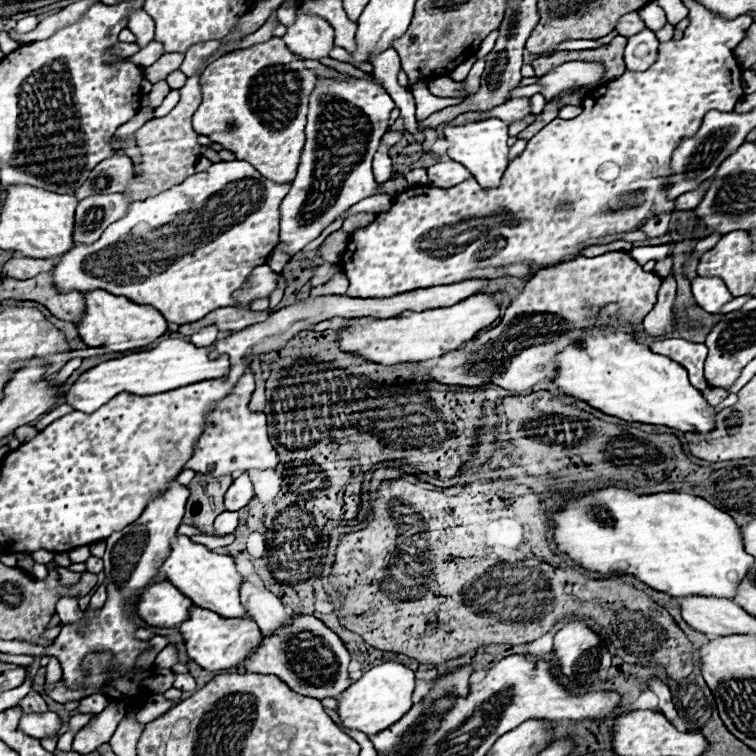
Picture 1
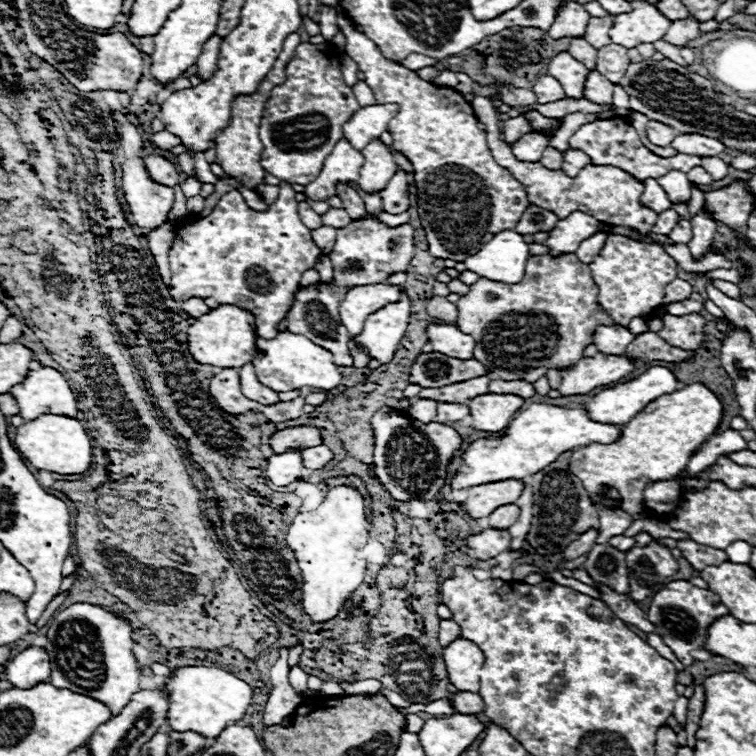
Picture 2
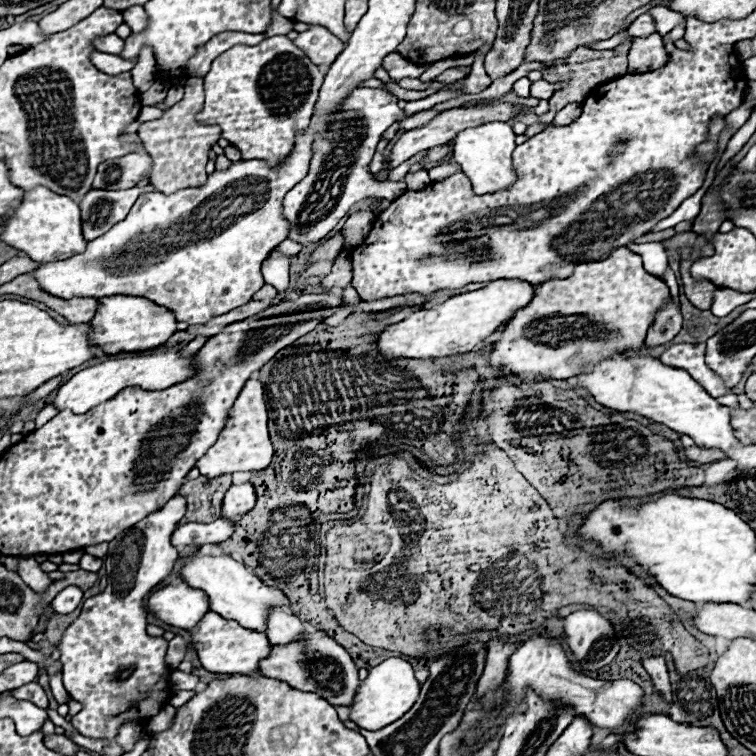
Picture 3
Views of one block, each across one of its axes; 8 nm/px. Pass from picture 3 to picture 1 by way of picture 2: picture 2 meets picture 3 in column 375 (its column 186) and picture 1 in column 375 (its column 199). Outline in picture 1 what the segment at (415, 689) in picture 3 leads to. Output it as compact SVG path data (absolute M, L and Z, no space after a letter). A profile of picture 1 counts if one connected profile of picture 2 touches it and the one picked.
M384 662L374 666L338 698L338 716L342 720L342 728L354 728L370 736L392 726L408 712L408 708L412 708L414 680L414 672L400 662Z

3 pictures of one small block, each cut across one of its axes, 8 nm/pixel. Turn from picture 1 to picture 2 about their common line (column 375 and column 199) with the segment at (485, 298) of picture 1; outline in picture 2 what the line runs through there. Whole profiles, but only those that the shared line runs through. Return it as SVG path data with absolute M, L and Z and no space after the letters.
M222 304L208 314L196 318L196 324L188 328L188 350L192 352L194 360L200 364L210 364L218 368L242 368L244 364L252 362L256 352L256 318L254 314Z

